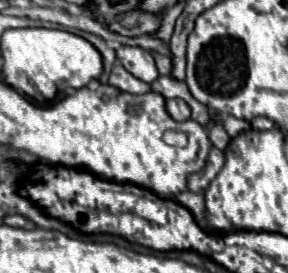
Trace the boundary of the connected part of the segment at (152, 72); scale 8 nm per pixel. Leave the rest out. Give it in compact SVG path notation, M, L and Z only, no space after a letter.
M120 47L116 51L116 57L124 65L124 69L128 69L128 73L132 73L136 79L140 79L144 83L152 83L154 79L158 79L158 69L154 65L152 55L146 49Z

